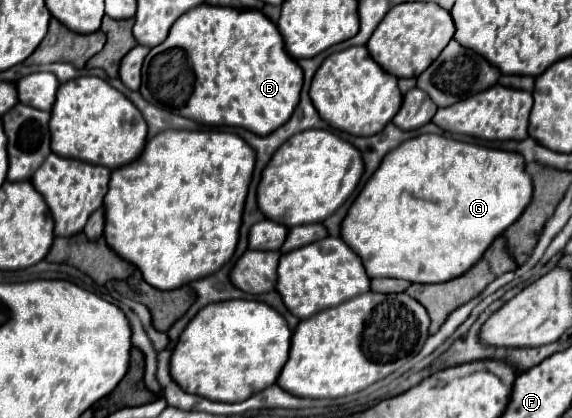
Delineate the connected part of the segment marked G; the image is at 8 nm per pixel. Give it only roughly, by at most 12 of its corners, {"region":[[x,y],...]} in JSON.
{"region":[[419,135],[341,221],[369,277],[445,283],[531,201],[519,153]]}

